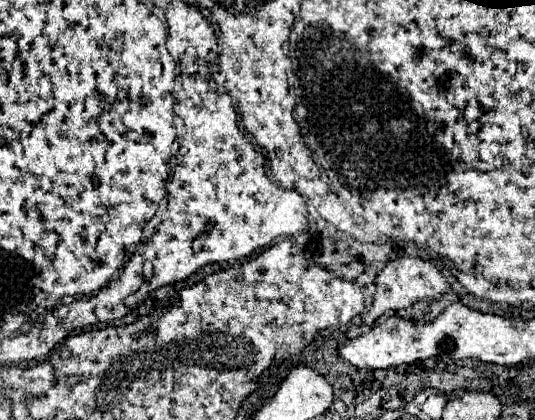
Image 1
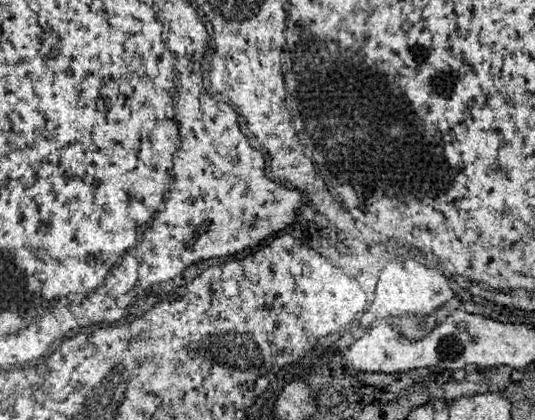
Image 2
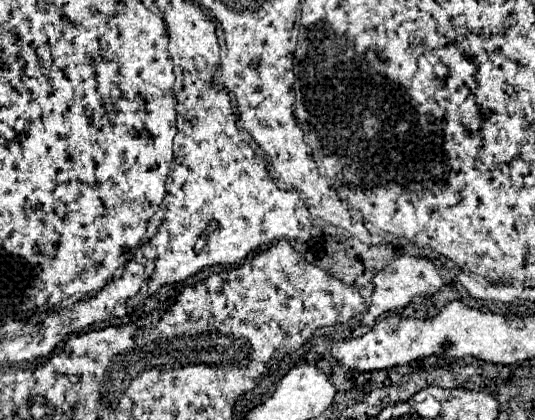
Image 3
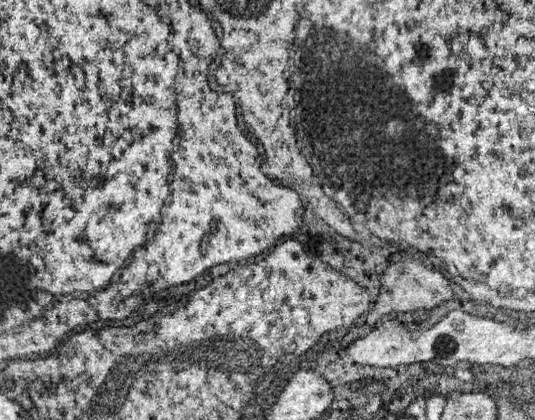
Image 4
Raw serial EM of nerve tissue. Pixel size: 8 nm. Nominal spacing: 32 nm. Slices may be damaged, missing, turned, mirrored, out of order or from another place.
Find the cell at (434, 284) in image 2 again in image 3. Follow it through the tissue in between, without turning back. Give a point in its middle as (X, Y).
(395, 288)

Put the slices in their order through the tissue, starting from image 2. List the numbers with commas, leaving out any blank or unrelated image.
2, 4, 1, 3

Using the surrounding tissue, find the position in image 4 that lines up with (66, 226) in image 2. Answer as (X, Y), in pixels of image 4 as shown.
(70, 226)

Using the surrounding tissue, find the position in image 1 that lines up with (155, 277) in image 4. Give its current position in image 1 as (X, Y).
(149, 275)

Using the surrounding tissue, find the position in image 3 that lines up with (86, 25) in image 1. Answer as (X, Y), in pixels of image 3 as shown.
(86, 25)

